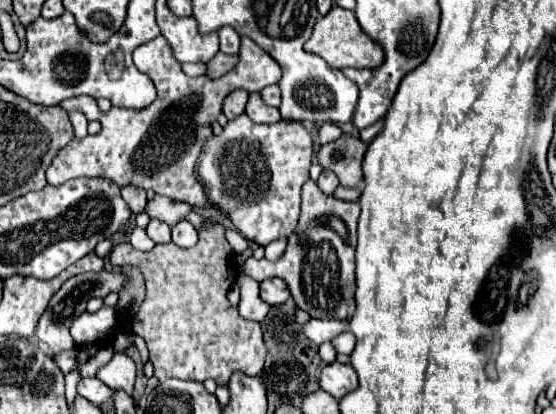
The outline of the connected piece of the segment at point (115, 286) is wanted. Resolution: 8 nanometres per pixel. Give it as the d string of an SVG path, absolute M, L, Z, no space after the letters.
M101 271L101 273L83 273L83 275L75 275L73 279L69 279L51 299L47 311L43 313L39 325L37 325L37 339L39 343L45 347L45 351L49 355L59 355L61 351L73 349L75 341L69 335L69 327L73 317L77 317L79 313L85 311L85 305L89 301L89 297L107 297L111 291L119 293L125 285L125 281L129 281L129 277L125 277L123 273L113 273L113 271Z

